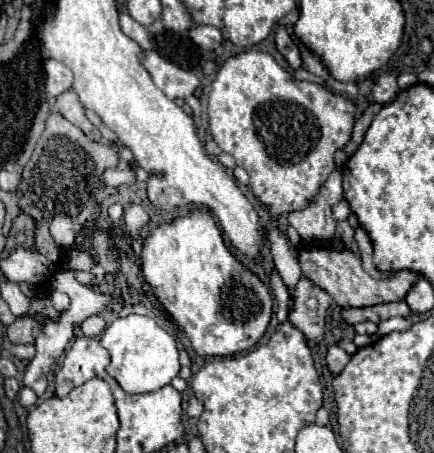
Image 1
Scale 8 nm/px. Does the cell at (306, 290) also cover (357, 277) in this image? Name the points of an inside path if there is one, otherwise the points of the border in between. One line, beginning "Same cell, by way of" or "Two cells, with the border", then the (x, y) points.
Two cells, with the border (302, 275), (305, 275), (313, 284), (325, 290), (333, 298), (335, 306)

